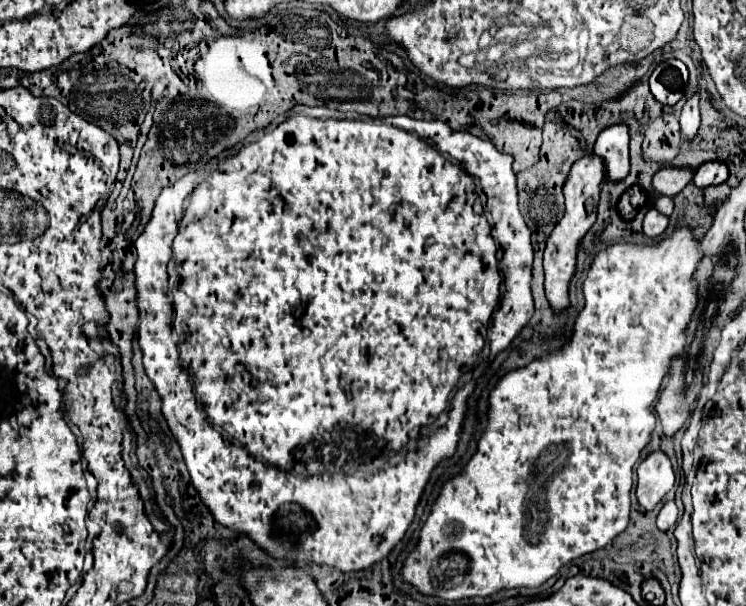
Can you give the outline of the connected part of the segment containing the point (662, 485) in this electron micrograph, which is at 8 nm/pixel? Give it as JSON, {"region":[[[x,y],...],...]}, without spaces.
{"region":[[[651,452],[637,468],[637,502],[645,510],[653,510],[673,488],[675,474],[663,452]]]}

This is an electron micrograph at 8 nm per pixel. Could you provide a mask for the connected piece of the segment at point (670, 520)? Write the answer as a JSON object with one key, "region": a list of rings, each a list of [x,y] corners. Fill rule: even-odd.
{"region":[[[667,502],[657,516],[657,526],[659,526],[659,530],[667,532],[675,522],[677,522],[677,506],[675,506],[675,502]]]}

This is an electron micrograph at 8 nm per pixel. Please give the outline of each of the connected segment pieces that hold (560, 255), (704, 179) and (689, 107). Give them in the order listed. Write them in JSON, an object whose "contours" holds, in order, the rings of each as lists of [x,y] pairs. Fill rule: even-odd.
{"contours":[[[[587,154],[583,158],[579,158],[569,174],[567,180],[563,184],[563,194],[565,194],[565,214],[561,218],[561,222],[555,226],[553,234],[547,240],[547,248],[545,248],[545,292],[547,292],[547,300],[551,302],[551,306],[561,312],[563,308],[569,306],[569,298],[567,298],[567,288],[569,288],[569,280],[575,274],[575,258],[577,258],[577,250],[579,250],[579,242],[581,238],[587,234],[587,230],[593,226],[595,222],[595,214],[597,214],[597,202],[599,202],[599,194],[601,194],[601,184],[605,180],[605,162],[601,156],[597,154]]],[[[711,160],[711,162],[705,162],[697,168],[695,172],[695,178],[693,178],[693,184],[697,188],[707,188],[711,184],[721,184],[725,182],[729,176],[729,170],[725,166],[725,162],[721,160]]],[[[699,92],[693,94],[691,98],[687,98],[687,102],[681,110],[679,122],[681,122],[683,138],[691,140],[697,134],[697,128],[699,128]]]]}

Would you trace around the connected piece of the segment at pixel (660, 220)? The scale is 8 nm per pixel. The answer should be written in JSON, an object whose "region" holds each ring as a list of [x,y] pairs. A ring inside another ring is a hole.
{"region":[[[651,206],[645,214],[645,220],[643,220],[643,232],[649,236],[649,238],[657,238],[665,232],[667,228],[667,222],[669,222],[669,216],[661,214],[655,206]]]}

